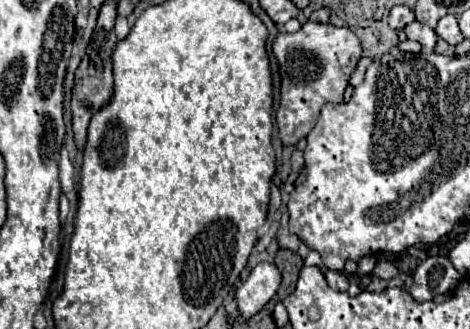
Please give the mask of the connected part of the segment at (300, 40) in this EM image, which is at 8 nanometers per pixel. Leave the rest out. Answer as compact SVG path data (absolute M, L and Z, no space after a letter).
M306 22L296 34L278 34L272 50L276 54L280 70L284 72L282 108L278 108L278 114L276 114L280 140L282 140L282 144L296 144L300 138L304 138L314 128L316 118L320 114L320 108L326 102L342 102L350 74L354 72L354 68L362 56L362 46L350 28L336 28L332 24Z

